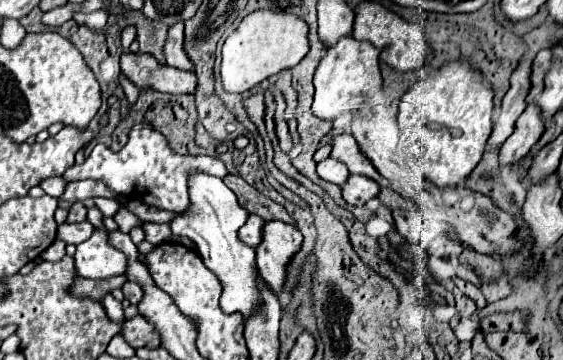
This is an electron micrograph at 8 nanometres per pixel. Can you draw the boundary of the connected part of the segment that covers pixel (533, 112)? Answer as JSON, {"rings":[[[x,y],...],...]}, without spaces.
{"rings":[[[531,102],[527,104],[525,112],[519,116],[515,132],[499,148],[501,164],[511,166],[519,162],[523,156],[527,156],[543,132],[545,132],[545,122],[541,118],[541,110],[535,102]]]}

